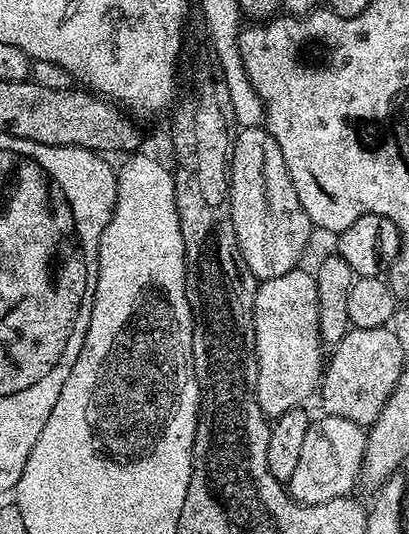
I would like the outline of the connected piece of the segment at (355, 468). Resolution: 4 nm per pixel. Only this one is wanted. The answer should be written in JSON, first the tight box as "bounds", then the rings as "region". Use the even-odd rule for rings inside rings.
{"bounds":[288,414,366,505],"region":[[[327,414],[311,420],[304,435],[299,462],[288,482],[288,492],[293,500],[302,505],[326,505],[349,496],[361,476],[366,434],[363,426],[341,415]]]}

